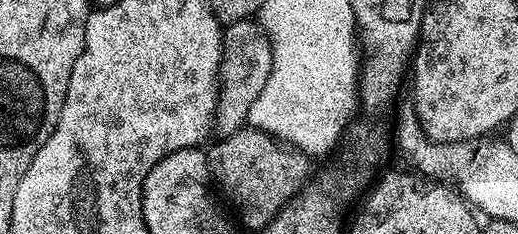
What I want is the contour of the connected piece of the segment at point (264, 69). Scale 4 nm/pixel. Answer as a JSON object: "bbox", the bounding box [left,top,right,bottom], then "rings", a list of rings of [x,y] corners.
{"bbox":[215,20,273,138],"rings":[[[256,20],[237,21],[224,30],[225,46],[221,56],[221,76],[217,94],[217,119],[215,133],[218,138],[235,135],[246,128],[251,103],[259,99],[259,91],[267,87],[273,62],[273,44]]]}

